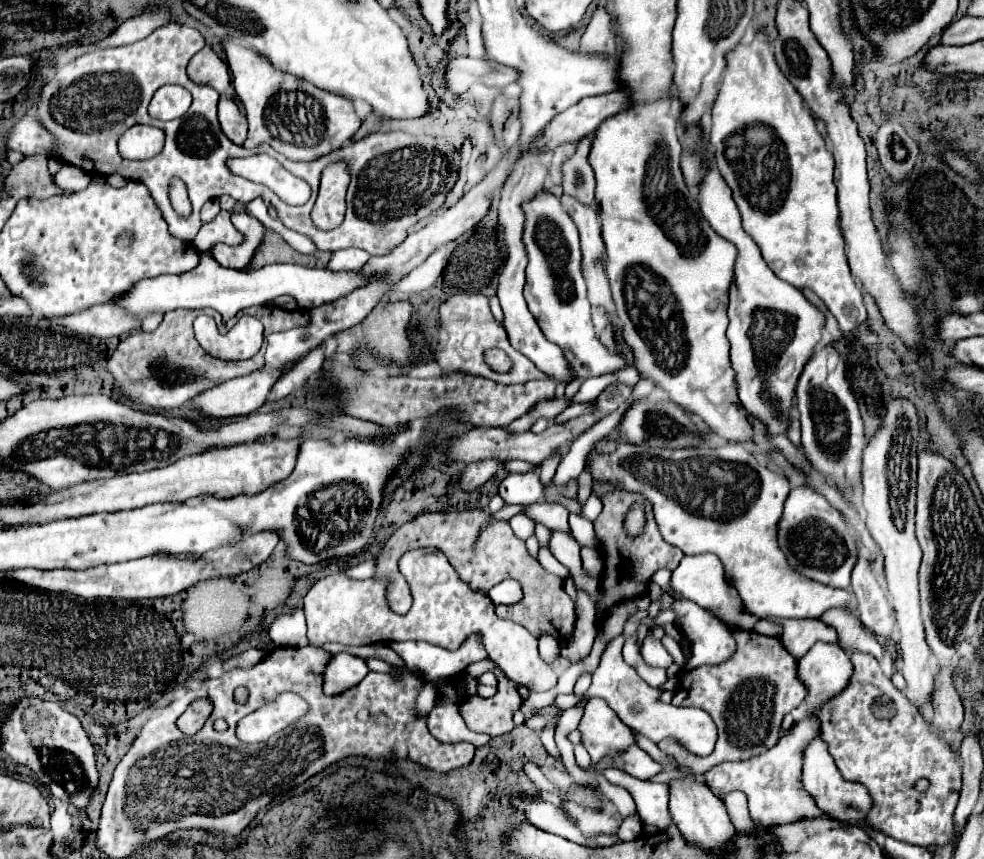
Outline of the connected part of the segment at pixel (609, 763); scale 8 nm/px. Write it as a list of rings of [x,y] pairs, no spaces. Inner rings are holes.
[[[638,745],[630,747],[622,755],[616,755],[612,759],[604,759],[600,765],[596,765],[596,769],[606,769],[606,767],[618,767],[636,779],[652,779],[654,775],[658,775],[662,771],[662,765],[656,763]]]

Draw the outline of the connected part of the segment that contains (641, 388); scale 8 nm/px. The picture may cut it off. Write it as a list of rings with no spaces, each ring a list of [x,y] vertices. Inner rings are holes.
[[[643,379],[638,382],[638,385],[634,387],[634,395],[630,397],[630,401],[634,399],[640,399],[640,397],[648,397],[652,391],[656,389],[656,385],[650,379]]]

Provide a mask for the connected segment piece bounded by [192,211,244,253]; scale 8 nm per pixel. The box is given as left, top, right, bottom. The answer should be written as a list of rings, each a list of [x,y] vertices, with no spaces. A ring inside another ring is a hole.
[[[220,211],[210,223],[204,223],[192,241],[192,247],[198,252],[210,251],[216,243],[226,243],[226,245],[240,245],[242,243],[242,233],[234,229],[230,221],[230,211]]]

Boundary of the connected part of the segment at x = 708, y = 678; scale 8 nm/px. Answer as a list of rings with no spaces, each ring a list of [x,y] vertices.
[[[734,631],[738,639],[734,655],[720,665],[700,665],[682,675],[672,703],[704,709],[718,727],[718,741],[708,757],[696,757],[682,749],[676,741],[660,741],[658,747],[674,757],[682,767],[702,775],[706,769],[724,761],[752,759],[772,749],[780,739],[780,723],[786,713],[796,709],[806,689],[796,677],[796,659],[782,647],[776,637],[748,631]]]

